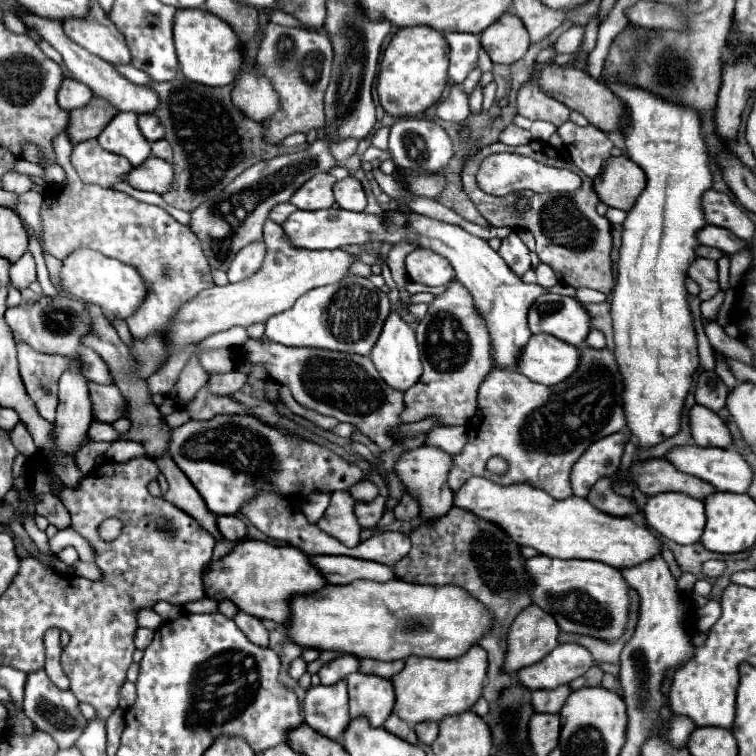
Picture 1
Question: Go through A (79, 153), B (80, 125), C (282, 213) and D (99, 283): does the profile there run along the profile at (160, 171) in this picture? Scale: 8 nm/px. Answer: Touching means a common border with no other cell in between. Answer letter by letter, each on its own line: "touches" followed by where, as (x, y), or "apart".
A: touches (126, 172)
B: apart
C: apart
D: apart

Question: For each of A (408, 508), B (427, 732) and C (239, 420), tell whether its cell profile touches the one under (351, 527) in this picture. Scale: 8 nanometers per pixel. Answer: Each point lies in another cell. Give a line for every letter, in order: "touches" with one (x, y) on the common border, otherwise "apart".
A: apart
B: apart
C: touches (339, 490)

